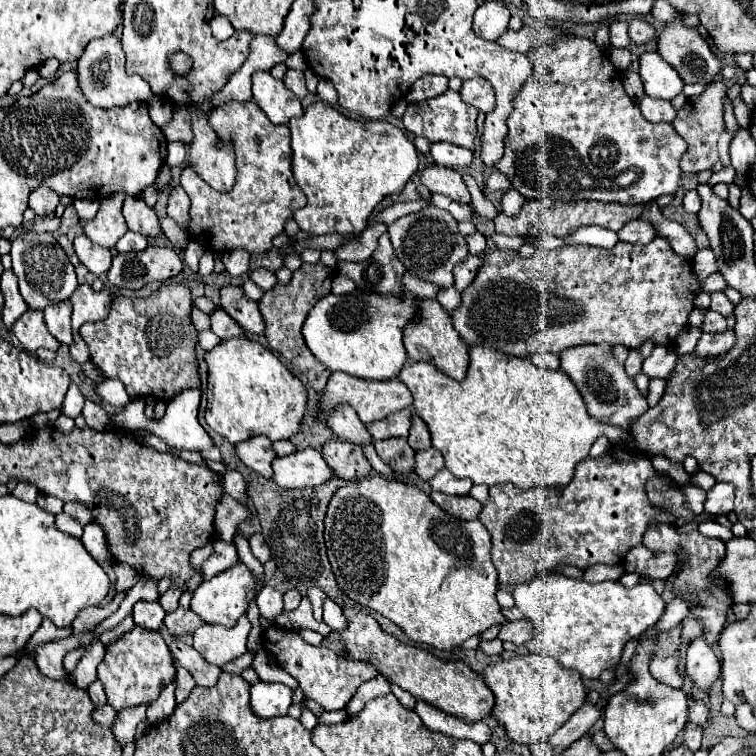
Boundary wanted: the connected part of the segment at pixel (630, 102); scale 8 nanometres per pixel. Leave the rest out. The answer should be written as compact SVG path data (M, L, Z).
M571 36L529 50L527 56L533 62L533 74L513 96L513 112L507 118L509 134L505 138L505 154L493 164L523 198L641 204L665 194L677 194L683 174L679 158L685 154L687 142L671 124L651 124L643 118L637 102L623 88L621 72L593 40Z

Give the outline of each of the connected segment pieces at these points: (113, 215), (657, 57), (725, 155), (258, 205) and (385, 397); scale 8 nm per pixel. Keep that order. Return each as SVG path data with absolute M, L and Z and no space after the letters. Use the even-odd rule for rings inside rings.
M111 194L101 200L101 208L93 220L89 220L89 222L81 220L85 234L95 244L105 246L105 248L113 248L117 244L117 240L129 230L125 224L125 218L121 214L121 204L123 204L121 196Z
M645 52L639 56L639 76L645 86L645 94L651 98L671 100L683 90L683 80L677 70L667 64L659 52Z
M724 130L718 141L719 159L723 163L724 167L730 164L729 145L734 135L735 133L728 133L726 130Z
M229 100L211 110L209 126L223 142L231 142L237 158L237 180L233 190L217 192L193 170L185 166L181 186L191 198L189 234L205 250L231 252L237 248L249 254L263 254L273 248L273 238L285 232L285 222L293 218L295 210L305 206L305 194L299 190L291 170L291 134L287 124L273 124L255 100Z
M333 372L329 376L329 380L327 380L327 386L323 388L323 392L319 396L319 402L315 404L315 408L317 408L315 418L321 420L321 422L325 422L329 418L329 414L335 412L335 408L341 406L341 404L353 406L355 412L357 412L357 416L365 424L369 424L369 422L375 422L375 420L383 420L391 412L397 412L397 410L403 410L403 408L411 406L411 392L409 392L409 388L399 378L363 380L363 378L345 374L345 372Z

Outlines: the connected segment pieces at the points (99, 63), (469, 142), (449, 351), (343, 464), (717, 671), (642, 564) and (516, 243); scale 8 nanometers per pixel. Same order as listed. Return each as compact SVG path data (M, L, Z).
M117 32L105 34L103 38L91 40L87 44L85 52L79 58L77 74L79 74L79 82L83 86L85 98L91 100L91 104L99 106L99 108L125 106L125 104L129 104L133 100L149 100L153 96L151 88L147 86L147 82L139 74L133 74L133 76L127 74L127 70L125 70L125 54L123 54L121 38L117 36Z
M447 90L445 94L441 94L437 98L431 98L431 100L419 102L419 104L411 102L407 106L407 112L403 114L403 126L411 134L427 138L429 144L451 142L451 144L473 150L475 148L475 136L477 136L477 124L475 124L477 114L479 114L479 110L475 110L473 106L463 104L459 92Z
M425 298L419 300L417 306L417 314L413 318L413 322L409 322L403 328L403 344L407 348L409 358L415 362L431 362L435 364L439 370L443 370L447 376L455 378L455 380L463 380L467 366L469 366L469 348L467 344L461 340L459 332L453 328L453 320L451 316L443 310L443 306L433 298Z
M329 440L323 444L323 458L337 472L339 478L355 480L371 474L371 464L361 446L345 440Z
M697 638L691 642L687 650L685 674L703 692L709 692L715 680L721 676L721 662L711 650L711 646L703 642L703 638Z
M637 546L627 552L625 570L639 572L641 578L667 580L675 570L675 554L651 554L645 546Z
M493 234L491 240L495 242L495 246L499 250L519 250L523 246L523 238L517 238L517 236L501 236L501 234Z

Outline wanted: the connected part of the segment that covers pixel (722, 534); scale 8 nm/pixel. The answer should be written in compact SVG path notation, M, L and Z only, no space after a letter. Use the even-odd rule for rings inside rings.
M701 520L699 524L697 524L697 530L703 534L703 536L713 536L713 538L719 538L719 540L723 540L723 542L727 542L727 540L731 540L733 538L733 532L731 532L731 528L725 528L725 526L721 526L719 522L715 522L715 520Z

